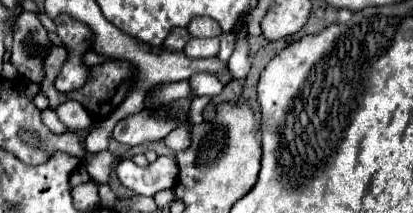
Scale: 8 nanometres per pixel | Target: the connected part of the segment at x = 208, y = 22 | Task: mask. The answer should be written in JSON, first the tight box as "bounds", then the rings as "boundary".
{"bounds":[188,18,222,38],"boundary":[[[194,18],[188,26],[188,32],[196,38],[212,38],[212,36],[222,34],[220,26],[212,18]]]}

